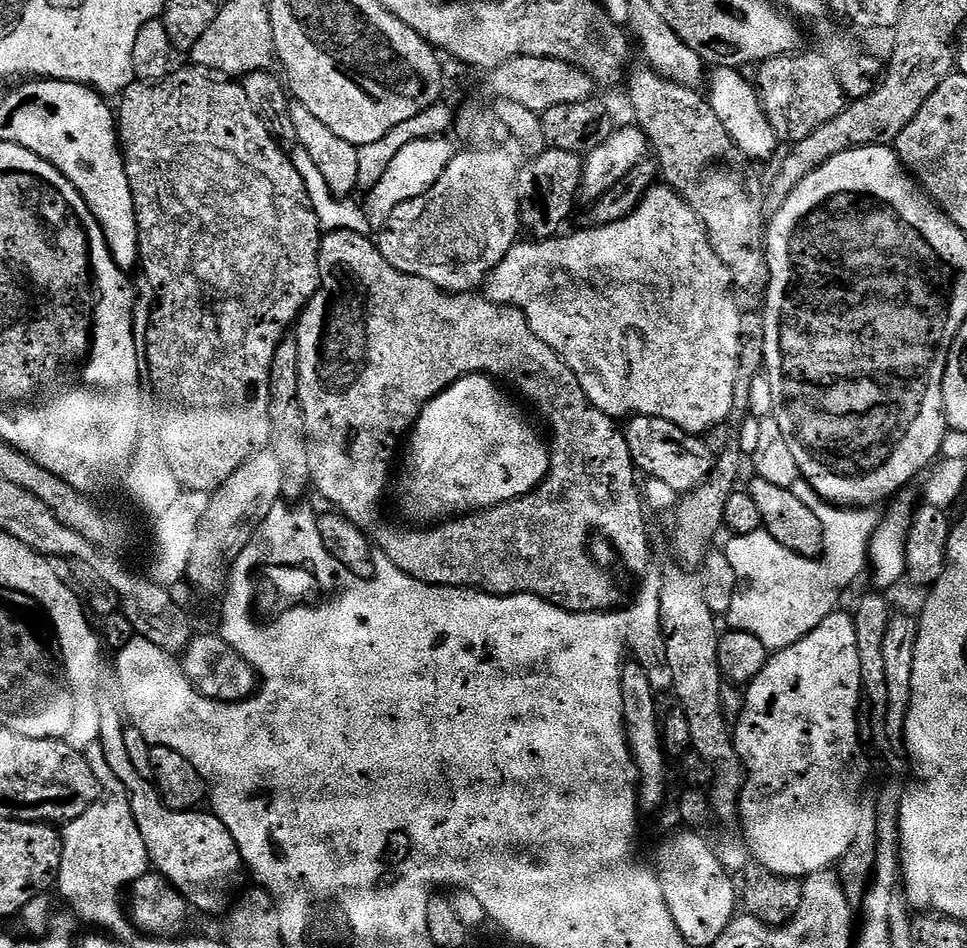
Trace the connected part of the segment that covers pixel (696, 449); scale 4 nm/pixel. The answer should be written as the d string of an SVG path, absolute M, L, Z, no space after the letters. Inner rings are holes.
M634 416L623 425L626 446L630 446L630 458L645 477L666 482L674 494L693 492L712 473L717 457L708 449L699 435L687 432L666 418Z

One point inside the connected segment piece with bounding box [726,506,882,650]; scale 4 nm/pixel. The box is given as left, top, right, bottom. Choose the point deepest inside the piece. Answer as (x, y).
(780, 596)

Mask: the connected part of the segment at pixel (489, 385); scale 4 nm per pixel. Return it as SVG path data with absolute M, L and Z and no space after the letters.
M483 374L463 376L461 380L450 385L445 392L434 397L421 410L420 416L416 419L416 426L412 429L410 439L407 441L407 444L409 443L408 457L404 460L404 468L408 471L404 476L404 488L412 495L412 516L416 519L416 522L440 522L445 518L471 514L485 508L493 508L499 504L504 504L508 500L516 500L520 496L526 495L527 492L534 491L543 482L545 474L548 473L549 445L545 441L544 444L540 441L539 434L528 425L527 418L516 409L514 401L508 400L508 396L503 390L505 391L493 377Z

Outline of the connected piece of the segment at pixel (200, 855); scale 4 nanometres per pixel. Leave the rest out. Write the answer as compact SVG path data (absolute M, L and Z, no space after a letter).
M104 698L100 701L102 719L99 746L102 754L106 754L106 763L110 770L114 770L118 782L126 786L130 810L134 814L134 822L138 822L138 834L142 834L142 842L146 842L149 865L159 875L166 877L195 911L197 908L212 916L219 912L227 913L242 873L240 851L230 830L226 830L226 826L211 811L175 812L164 805L155 783L149 777L138 774L130 753L126 751L126 717L121 705L112 700Z

